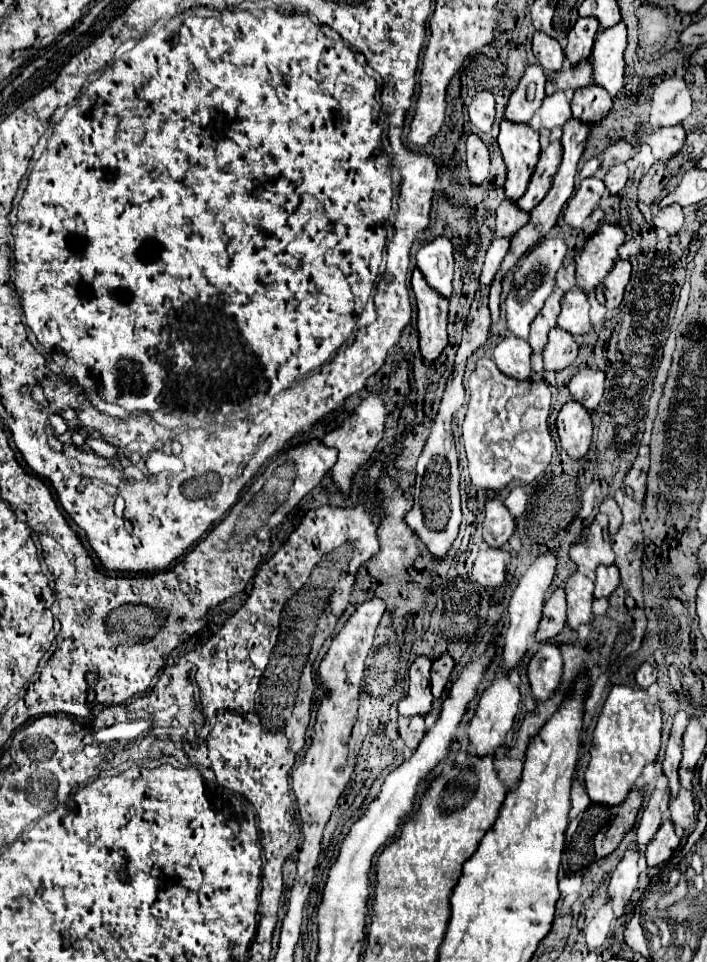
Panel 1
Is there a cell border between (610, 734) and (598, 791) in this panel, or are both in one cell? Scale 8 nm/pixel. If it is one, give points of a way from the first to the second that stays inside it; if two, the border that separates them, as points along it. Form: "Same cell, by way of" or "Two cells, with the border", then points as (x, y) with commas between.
Same cell, by way of (610, 763)

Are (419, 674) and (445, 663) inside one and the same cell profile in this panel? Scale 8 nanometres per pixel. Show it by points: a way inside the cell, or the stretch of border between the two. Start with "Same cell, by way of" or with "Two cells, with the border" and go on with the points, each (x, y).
Two cells, with the border (432, 659), (432, 666), (430, 669), (430, 687), (434, 699)

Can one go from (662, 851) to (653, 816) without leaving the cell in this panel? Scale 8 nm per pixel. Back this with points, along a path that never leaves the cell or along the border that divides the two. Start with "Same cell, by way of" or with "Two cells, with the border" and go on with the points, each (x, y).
Two cells, with the border (643, 851), (652, 843), (661, 824), (667, 818)

